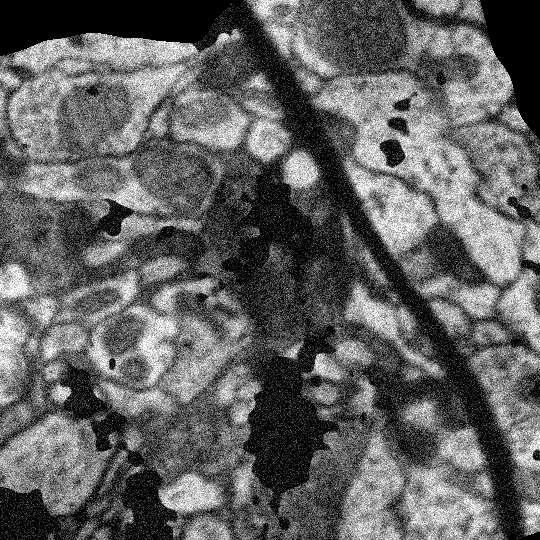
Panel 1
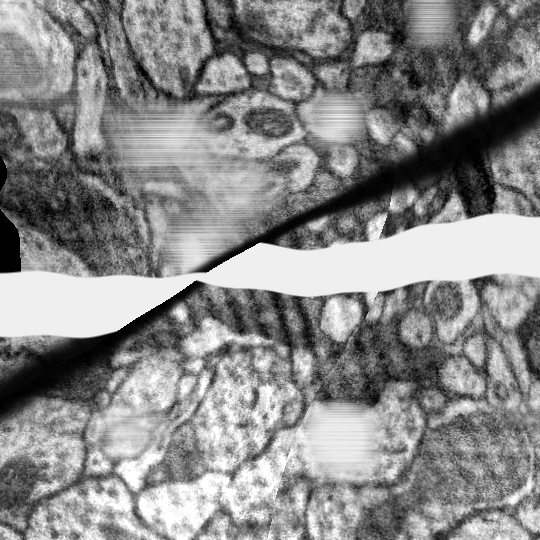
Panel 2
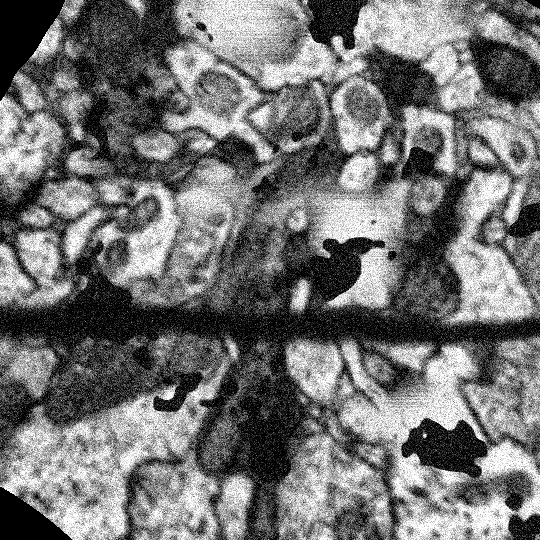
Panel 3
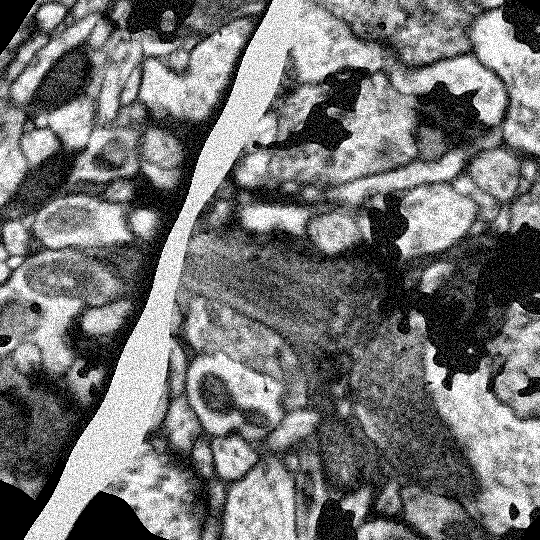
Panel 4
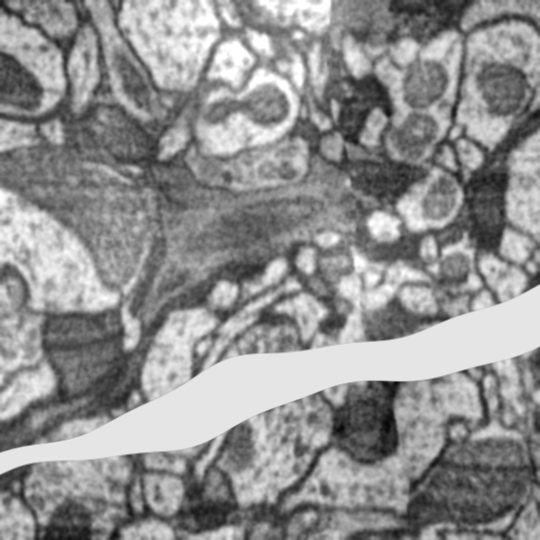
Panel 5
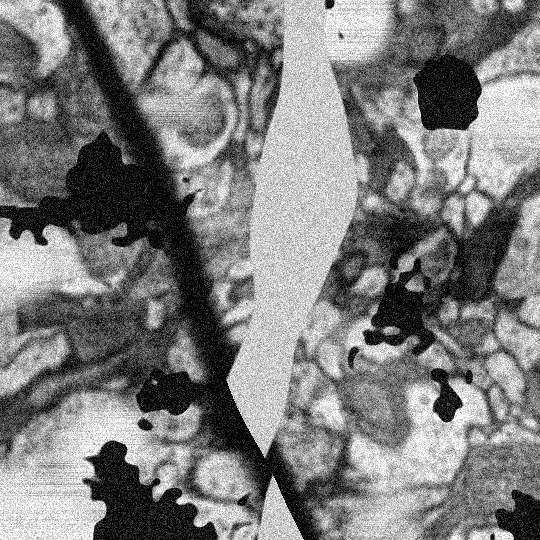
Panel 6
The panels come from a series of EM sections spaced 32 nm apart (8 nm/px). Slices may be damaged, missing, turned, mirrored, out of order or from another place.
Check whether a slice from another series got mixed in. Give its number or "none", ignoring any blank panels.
none

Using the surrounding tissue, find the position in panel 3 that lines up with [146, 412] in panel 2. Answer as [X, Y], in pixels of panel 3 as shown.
[336, 377]

